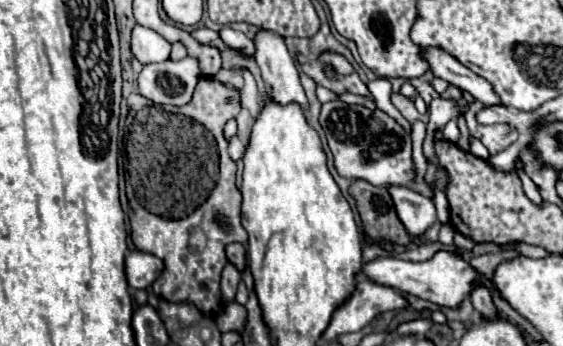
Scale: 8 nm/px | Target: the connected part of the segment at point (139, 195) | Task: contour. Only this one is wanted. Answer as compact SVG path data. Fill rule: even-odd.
M200 76L194 96L184 106L162 106L146 100L140 94L128 96L130 114L126 118L126 156L128 156L128 174L134 194L128 196L132 206L130 226L132 226L132 242L138 250L150 252L164 260L164 272L154 282L154 294L166 298L170 302L192 302L204 314L216 316L222 308L220 302L220 274L228 264L226 244L230 242L246 242L246 230L240 224L240 202L242 196L236 188L236 164L228 156L228 142L222 134L224 124L230 118L236 118L240 112L240 90L228 88L226 84ZM226 202L230 202L230 234L224 232L216 222L216 210L224 210ZM190 226L198 226L206 232L208 244L200 254L188 252L188 230Z

